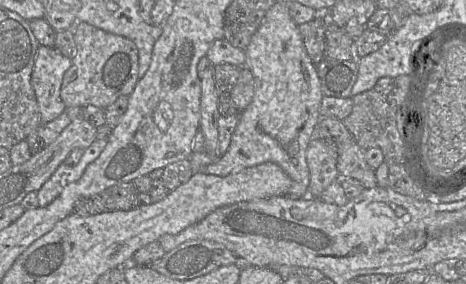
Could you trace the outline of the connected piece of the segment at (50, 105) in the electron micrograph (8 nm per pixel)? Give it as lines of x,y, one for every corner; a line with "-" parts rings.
40,45
35,57
31,84
40,109
41,124
46,124
63,113
66,105
60,91
65,72
71,67
72,59
65,57
55,48

